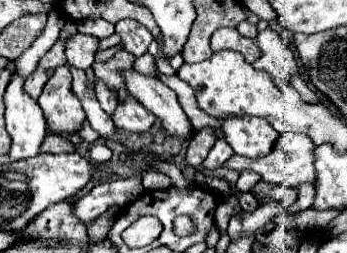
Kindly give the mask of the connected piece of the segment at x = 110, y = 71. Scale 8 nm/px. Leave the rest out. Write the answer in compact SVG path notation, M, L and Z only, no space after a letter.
M120 50L110 60L106 60L106 62L94 62L94 66L92 66L96 78L100 78L116 94L118 102L124 102L126 98L130 98L130 92L126 90L124 72L132 70L134 60L136 60L134 54L130 54L126 50Z

